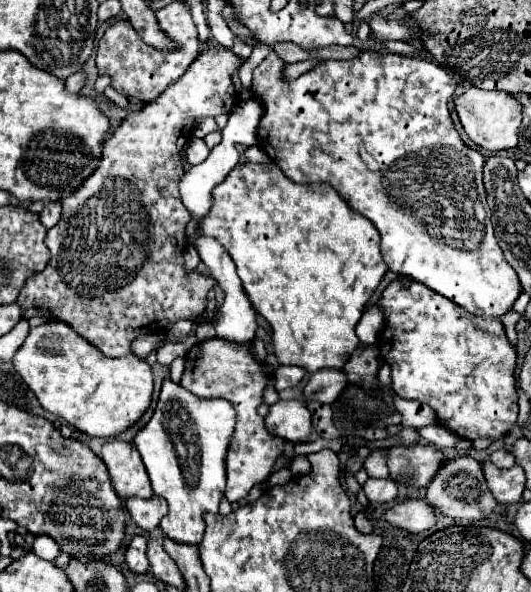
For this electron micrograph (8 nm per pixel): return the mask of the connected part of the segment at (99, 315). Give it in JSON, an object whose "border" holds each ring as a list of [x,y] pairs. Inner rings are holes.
{"border":[[[209,45],[191,65],[189,69],[185,71],[185,75],[175,81],[171,87],[167,87],[165,93],[161,93],[155,101],[147,103],[143,109],[139,111],[129,111],[127,117],[123,119],[123,123],[111,133],[111,137],[105,141],[105,149],[103,149],[103,159],[97,167],[97,171],[83,183],[83,187],[79,187],[79,191],[71,193],[67,199],[63,199],[63,213],[61,213],[61,219],[59,223],[47,231],[47,237],[45,237],[45,245],[49,247],[51,251],[51,261],[47,263],[47,267],[35,275],[31,275],[31,279],[27,279],[23,291],[19,293],[17,297],[17,305],[21,307],[23,311],[23,317],[29,319],[29,317],[35,317],[35,315],[45,315],[45,317],[55,317],[59,321],[65,321],[69,323],[79,335],[83,335],[87,341],[91,341],[99,351],[103,351],[105,355],[109,357],[123,357],[123,355],[129,355],[133,353],[131,351],[131,341],[141,335],[141,333],[153,333],[153,331],[163,331],[167,329],[169,325],[177,323],[179,319],[191,319],[191,321],[197,321],[201,319],[203,311],[207,309],[207,293],[209,289],[215,285],[213,279],[209,277],[203,277],[201,273],[187,273],[185,271],[185,263],[183,263],[183,251],[185,247],[189,245],[187,241],[187,235],[185,235],[185,227],[187,223],[191,221],[191,215],[187,215],[187,209],[183,207],[181,199],[179,199],[179,181],[185,173],[185,165],[183,165],[183,159],[181,159],[181,151],[185,149],[185,143],[191,139],[191,132],[195,126],[196,117],[203,117],[203,115],[209,115],[209,117],[217,117],[221,113],[229,113],[237,101],[235,97],[235,87],[233,87],[233,81],[231,81],[231,75],[235,73],[235,69],[241,65],[239,57],[233,55],[233,51],[225,49],[225,47],[215,47],[215,45]],[[117,185],[131,185],[135,191],[117,191]]]}

